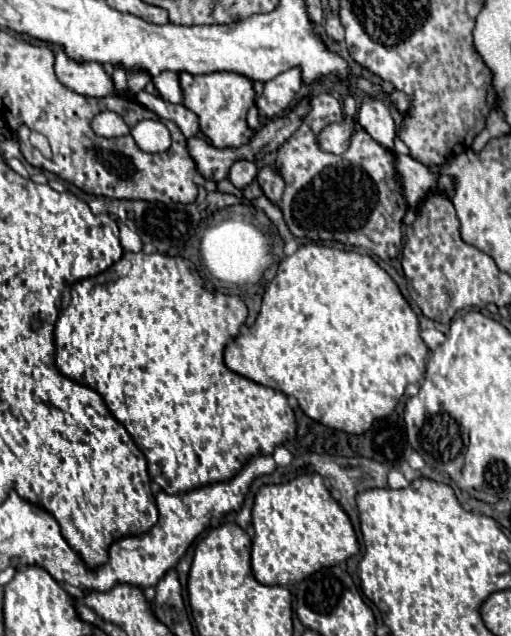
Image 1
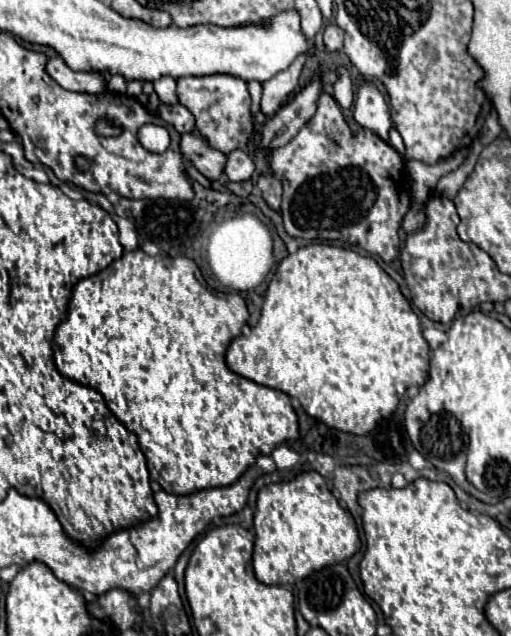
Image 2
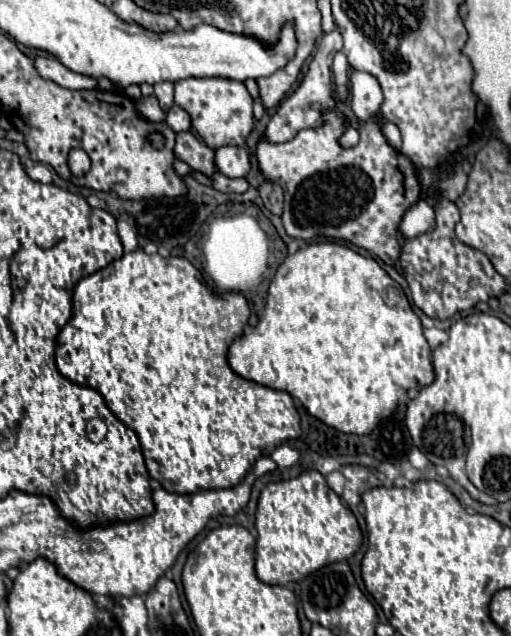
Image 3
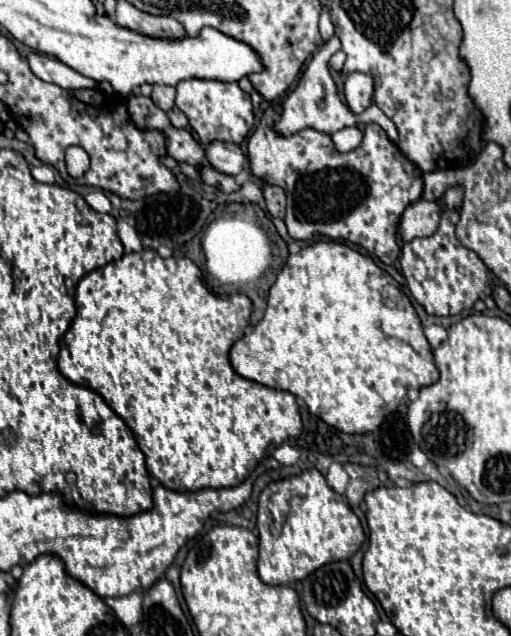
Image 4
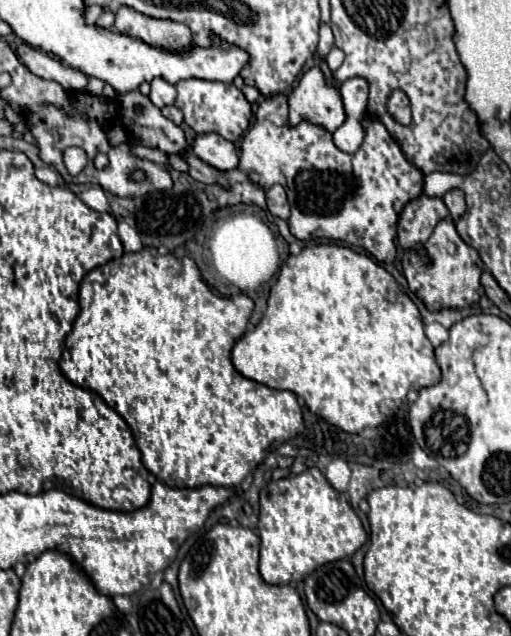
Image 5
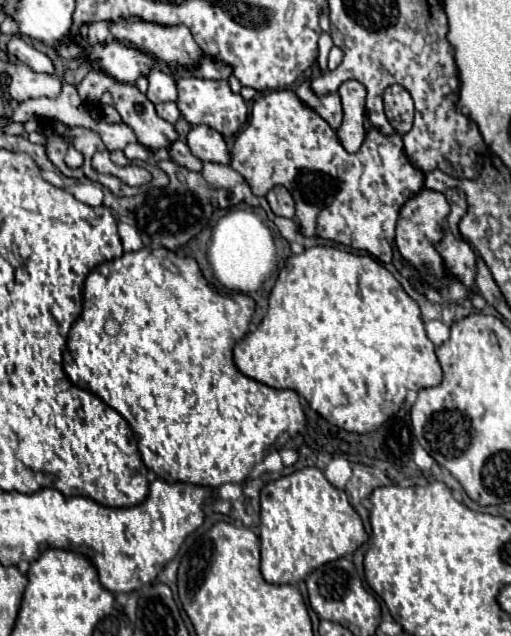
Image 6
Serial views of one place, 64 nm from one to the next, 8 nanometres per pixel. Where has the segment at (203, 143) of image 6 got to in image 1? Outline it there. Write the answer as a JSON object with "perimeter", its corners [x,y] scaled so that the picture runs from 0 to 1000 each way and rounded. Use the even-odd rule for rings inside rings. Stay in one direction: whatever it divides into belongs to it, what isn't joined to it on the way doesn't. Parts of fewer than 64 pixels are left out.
{"perimeter":[[[470,248],[470,252],[462,252],[462,255],[454,258],[450,274],[446,274],[446,283],[450,283],[462,296],[477,296],[477,292],[485,292],[485,289],[501,280],[501,270],[505,270],[505,267],[501,267],[501,258],[497,258],[497,255]]]}

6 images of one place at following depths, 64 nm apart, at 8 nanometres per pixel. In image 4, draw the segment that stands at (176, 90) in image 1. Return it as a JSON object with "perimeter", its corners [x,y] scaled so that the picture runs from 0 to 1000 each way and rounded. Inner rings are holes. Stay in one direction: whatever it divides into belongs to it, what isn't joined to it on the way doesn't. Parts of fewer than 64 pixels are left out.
{"perimeter":[[[301,132],[301,142],[297,142],[297,160],[313,170],[313,173],[333,173],[341,167],[341,154],[344,154],[344,138],[341,135],[313,135],[313,132]]]}

